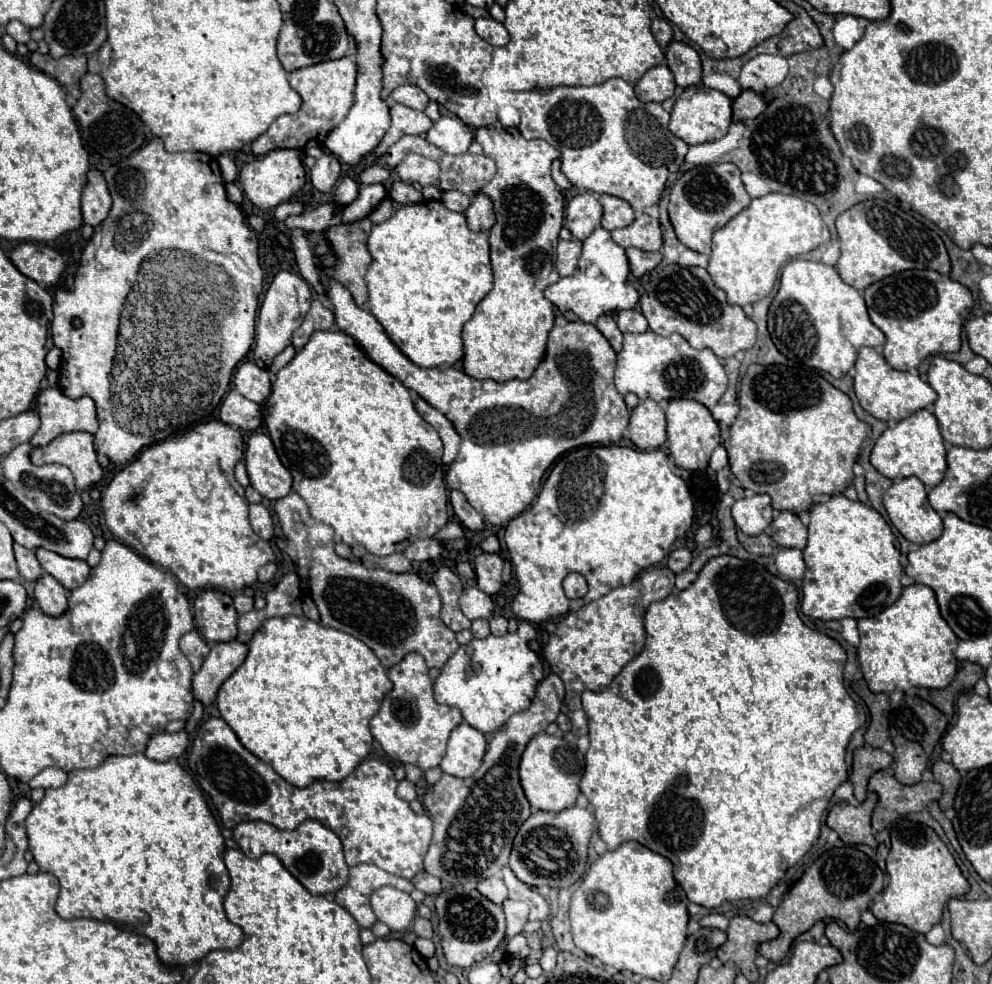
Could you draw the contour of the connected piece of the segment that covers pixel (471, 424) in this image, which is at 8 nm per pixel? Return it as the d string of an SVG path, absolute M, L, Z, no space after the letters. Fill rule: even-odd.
M325 278L325 296L333 304L335 324L341 332L351 336L365 356L379 364L385 372L395 376L403 386L415 390L425 402L443 412L457 428L461 436L461 448L457 460L451 464L447 472L447 486L451 490L461 490L469 504L483 516L489 524L505 524L519 516L539 494L543 476L547 468L571 448L585 444L619 444L623 430L629 424L629 410L623 402L623 396L617 392L613 384L617 352L607 342L607 338L593 326L585 322L567 322L565 326L553 326L549 332L549 342L545 350L543 362L535 368L531 378L527 380L477 380L467 376L459 368L419 368L413 364L385 334L383 326L377 318L359 308L351 296L351 292L333 278Z

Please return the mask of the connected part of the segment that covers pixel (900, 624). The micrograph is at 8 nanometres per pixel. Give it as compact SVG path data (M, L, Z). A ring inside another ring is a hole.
M913 584L903 588L903 594L899 600L885 608L881 614L873 618L861 618L859 620L859 634L861 634L861 644L857 648L859 664L865 674L865 680L869 684L871 692L893 692L893 690L909 690L913 686L923 686L923 688L947 688L957 670L957 658L953 650L957 648L957 636L949 628L949 624L943 620L939 612L939 604L935 598L935 592L925 586L925 584Z

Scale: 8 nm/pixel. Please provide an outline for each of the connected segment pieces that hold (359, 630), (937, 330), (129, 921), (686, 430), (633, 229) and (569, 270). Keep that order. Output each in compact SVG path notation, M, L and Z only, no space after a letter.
M309 526L309 584L311 598L319 608L321 624L347 632L365 642L385 668L391 668L409 652L417 652L425 658L429 668L443 668L445 662L457 652L459 644L455 632L451 632L439 618L441 596L431 582L421 580L413 572L395 574L379 568L365 568L361 562L345 560L335 554L335 542L331 526Z
M905 270L883 278L865 290L865 302L871 322L887 336L883 356L895 370L917 368L931 354L957 352L963 322L973 308L971 292L935 270Z
M131 754L131 756L107 756L101 766L97 768L87 768L87 770L71 770L67 774L67 784L61 788L49 788L45 790L45 798L33 806L31 814L27 816L27 838L29 838L29 850L35 856L35 862L39 864L41 872L49 872L57 876L61 884L61 894L57 900L57 914L61 918L73 920L73 918L95 918L95 920L105 920L105 916L111 922L117 922L119 926L131 928L147 938L151 938L157 944L157 954L161 962L169 966L187 966L203 956L207 956L213 950L233 950L243 942L243 930L229 922L223 910L223 900L229 892L231 880L229 880L229 870L223 862L226 846L224 837L217 826L217 820L213 818L203 792L192 776L189 776L177 760L167 760L167 762L155 762L149 760L145 754Z
M675 398L667 404L667 440L675 464L685 470L705 470L711 452L719 446L719 426L707 406L689 398Z
M641 214L627 228L615 230L615 242L621 244L623 248L633 246L639 250L657 252L661 248L661 242L663 242L663 230L661 230L659 220L655 220L647 214Z
M573 238L573 240L559 240L557 244L557 272L561 276L571 276L577 268L581 256L581 240Z

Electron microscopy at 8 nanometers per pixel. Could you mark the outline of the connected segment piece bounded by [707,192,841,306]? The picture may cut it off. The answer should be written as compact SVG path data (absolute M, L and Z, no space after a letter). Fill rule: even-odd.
M777 192L761 196L761 198L755 198L755 200L751 200L751 204L745 210L741 210L735 218L731 218L727 222L727 226L719 228L713 234L713 252L711 252L711 258L709 258L707 272L711 274L711 278L715 280L715 284L727 292L727 302L729 304L745 306L745 304L759 302L767 294L771 294L771 290L773 290L773 286L777 282L779 270L789 260L793 260L793 258L797 258L801 254L807 254L811 250L815 250L817 246L827 243L840 244L839 258L841 258L841 240L839 240L839 234L837 234L837 218L835 225L835 238L833 240L836 242L829 242L831 240L829 228L821 220L821 214L819 214L819 210L817 210L815 204L805 202L805 200L797 198L797 196L785 196L785 194L777 194Z

